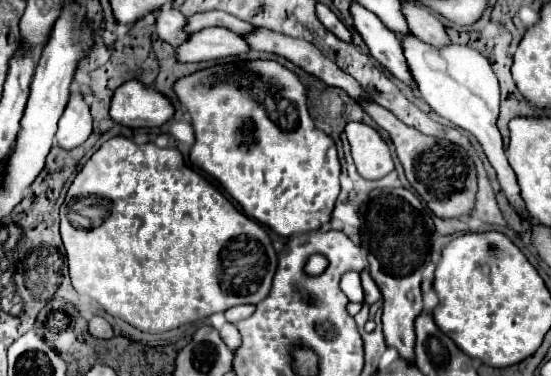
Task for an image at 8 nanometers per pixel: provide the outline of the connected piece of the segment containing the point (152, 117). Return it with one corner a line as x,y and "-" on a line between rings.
139,80
121,84
111,100
111,118
131,128
163,126
175,114
173,102

